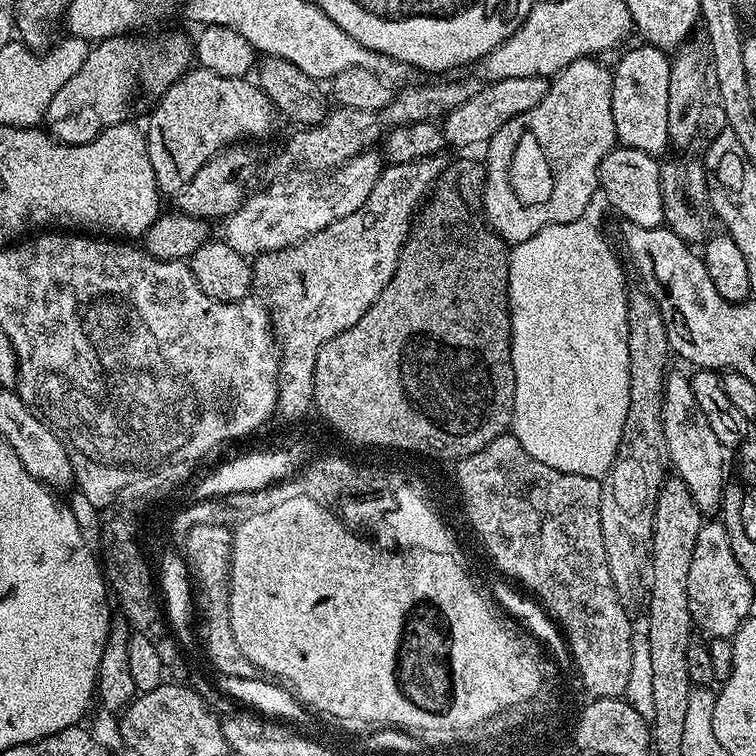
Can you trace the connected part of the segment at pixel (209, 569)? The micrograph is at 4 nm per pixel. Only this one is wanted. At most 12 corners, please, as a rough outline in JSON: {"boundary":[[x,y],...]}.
{"boundary":[[212,525],[182,536],[204,616],[199,639],[219,675],[265,679],[230,626],[232,537]]}

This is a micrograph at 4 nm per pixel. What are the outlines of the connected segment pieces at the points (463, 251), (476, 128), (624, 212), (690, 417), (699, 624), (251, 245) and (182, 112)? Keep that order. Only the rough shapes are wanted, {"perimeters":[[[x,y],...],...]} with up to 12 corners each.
{"perimeters":[[[445,163],[314,366],[333,428],[440,456],[514,414],[510,248]],[[543,76],[485,83],[442,117],[456,148],[487,145],[546,98]],[[617,146],[599,191],[621,221],[664,224],[657,157]],[[665,379],[662,426],[675,475],[701,514],[721,507],[726,449],[691,379]],[[705,522],[686,582],[693,625],[731,638],[754,585],[723,523]],[[381,153],[249,195],[222,224],[246,258],[281,252],[354,214]],[[199,66],[155,104],[146,135],[164,194],[225,148],[270,135],[259,83]]]}

